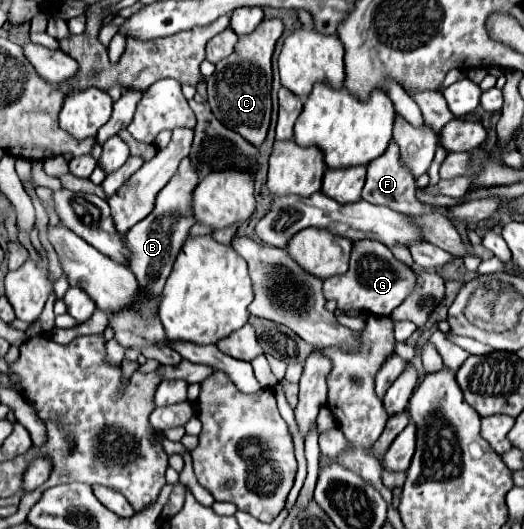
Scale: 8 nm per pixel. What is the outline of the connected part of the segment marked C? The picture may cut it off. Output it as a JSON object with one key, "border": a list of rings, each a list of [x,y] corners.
{"border":[[[263,19],[261,25],[249,35],[241,35],[233,53],[221,59],[215,73],[207,79],[209,105],[213,115],[235,133],[241,133],[251,145],[265,141],[271,121],[271,57],[275,43],[283,33],[281,19]]]}

